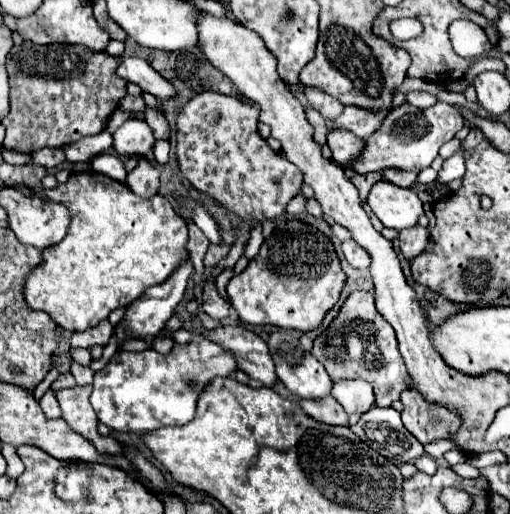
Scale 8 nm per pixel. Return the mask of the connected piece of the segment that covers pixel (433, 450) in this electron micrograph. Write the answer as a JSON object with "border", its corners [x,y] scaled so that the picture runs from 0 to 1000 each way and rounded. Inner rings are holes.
{"border":[[[882,856],[851,858],[831,870],[835,881],[853,893],[869,889],[873,879],[886,874],[900,875],[900,872]]]}

